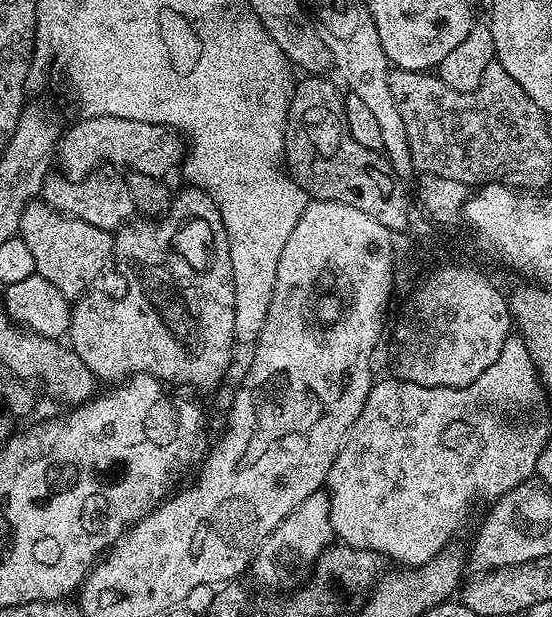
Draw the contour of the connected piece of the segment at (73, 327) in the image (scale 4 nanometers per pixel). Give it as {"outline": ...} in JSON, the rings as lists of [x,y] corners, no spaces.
{"outline":[[[185,187],[181,194],[177,193],[172,198],[169,210],[164,216],[156,219],[137,220],[116,230],[113,237],[111,261],[114,266],[117,264],[117,273],[125,280],[125,294],[118,301],[108,301],[105,297],[92,297],[92,295],[80,298],[72,306],[69,314],[68,344],[73,352],[79,355],[79,359],[83,359],[86,367],[93,372],[93,376],[102,382],[121,383],[134,375],[145,374],[169,387],[186,385],[189,389],[213,389],[224,379],[225,372],[228,371],[229,364],[233,361],[233,345],[235,346],[235,283],[231,271],[229,236],[225,234],[225,224],[221,222],[221,213],[203,190],[196,187]]]}

